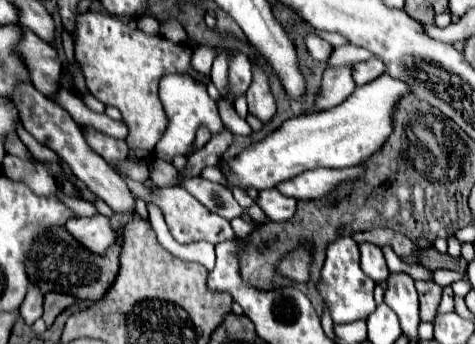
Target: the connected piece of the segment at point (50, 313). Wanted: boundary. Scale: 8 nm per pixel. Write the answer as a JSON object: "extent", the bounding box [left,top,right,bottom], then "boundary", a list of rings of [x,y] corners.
{"extent":[42,292,76,326],"boundary":[[[58,292],[46,294],[46,298],[44,298],[44,316],[42,316],[46,326],[52,326],[54,320],[58,318],[58,314],[62,310],[66,310],[68,306],[72,306],[74,302],[76,300],[72,296],[68,296],[68,294],[58,294]]]}

